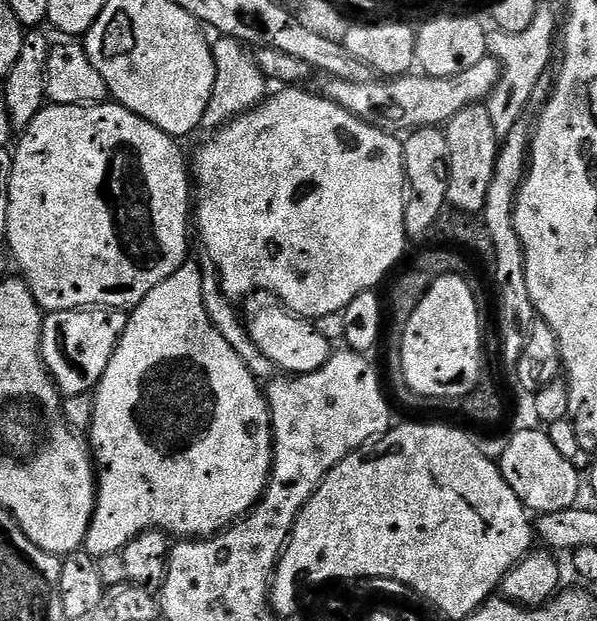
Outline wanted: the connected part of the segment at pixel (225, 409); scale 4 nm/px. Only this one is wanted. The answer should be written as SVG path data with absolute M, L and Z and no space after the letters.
M189 261L178 268L166 281L154 285L150 293L137 306L131 308L128 324L114 349L114 357L110 357L110 365L106 365L106 373L102 373L102 381L96 386L93 401L92 425L86 432L90 444L90 455L96 469L96 508L84 538L83 550L97 557L114 555L124 550L124 546L144 531L162 531L169 537L199 539L211 537L217 531L232 526L237 519L243 519L255 507L268 488L268 479L272 475L272 410L268 408L267 394L261 384L246 369L242 357L230 349L229 343L222 338L222 333L214 329L210 317L204 308L202 297L201 264Z

